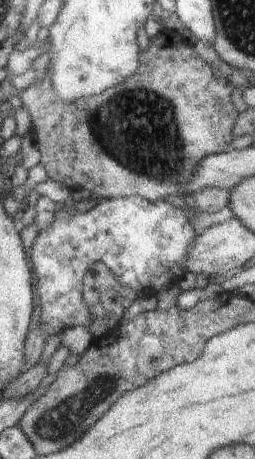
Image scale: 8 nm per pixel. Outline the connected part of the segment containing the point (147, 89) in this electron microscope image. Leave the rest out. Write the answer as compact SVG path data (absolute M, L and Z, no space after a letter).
M163 29L157 36L150 38L150 45L144 51L140 51L138 57L139 65L136 73L132 77L128 77L124 83L120 83L120 85L104 91L102 95L96 95L96 97L82 98L72 102L62 101L56 95L56 91L54 91L51 69L46 70L44 77L38 79L38 83L23 86L19 97L32 118L32 138L38 144L40 154L42 155L39 166L44 167L48 178L58 182L58 184L63 184L63 186L71 190L86 189L90 191L92 197L118 198L119 196L140 196L152 202L158 201L158 198L183 197L183 194L186 194L186 187L188 187L190 179L194 177L194 171L198 169L198 165L202 165L202 161L206 157L210 157L210 155L227 152L227 147L233 140L232 129L234 129L234 125L236 125L239 117L239 113L232 101L235 87L230 82L230 79L220 75L218 71L214 71L212 67L207 65L206 61L202 61L198 57L198 53L192 48L180 34Z

